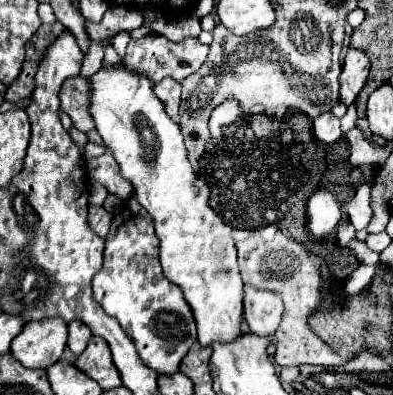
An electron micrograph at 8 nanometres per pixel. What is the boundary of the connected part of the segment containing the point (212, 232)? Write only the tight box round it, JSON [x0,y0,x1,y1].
[90,66,244,346]

